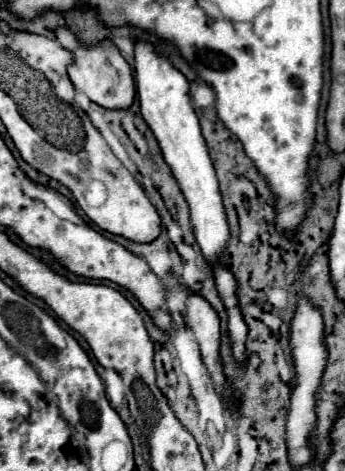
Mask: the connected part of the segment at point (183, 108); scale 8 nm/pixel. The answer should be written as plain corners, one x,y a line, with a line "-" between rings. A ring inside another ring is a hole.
137,40
135,42
135,80
137,80
137,92
139,92
139,104
141,114
153,134
157,136
157,142
161,146
161,152
165,156
165,162
171,166
187,202
191,208
191,222
193,232
197,238
197,244
203,252
203,258
213,270
215,276
215,288
223,300
225,312
227,312
227,336
231,344
231,354
239,362
239,366
247,364
245,354
245,340
247,340
247,322
243,320
239,298
237,298
237,280
231,272
231,268
221,266
221,254
225,252
229,244
229,224
219,192
219,184
215,178
215,170
205,146
205,140
201,136
199,118
189,102
189,82
187,78
163,56
155,50
155,44

